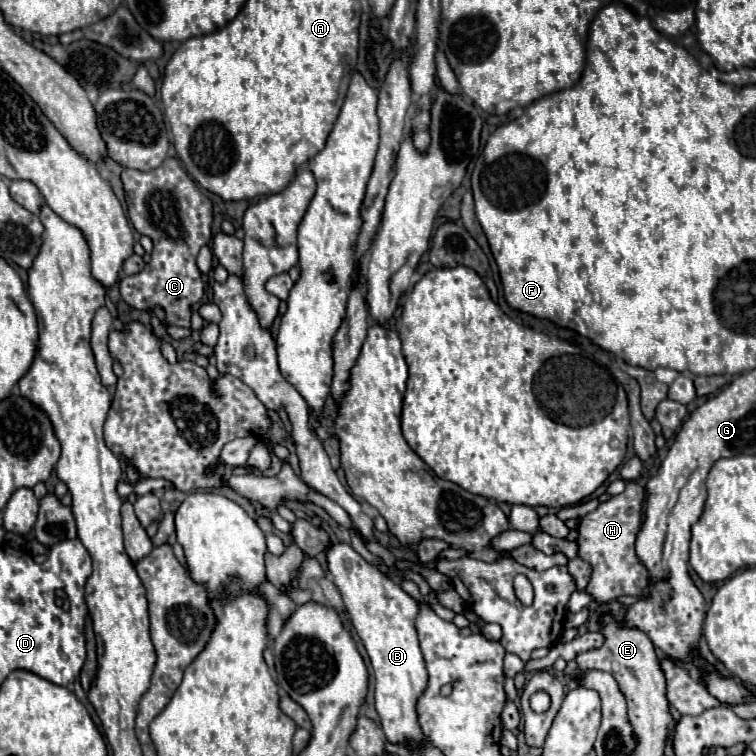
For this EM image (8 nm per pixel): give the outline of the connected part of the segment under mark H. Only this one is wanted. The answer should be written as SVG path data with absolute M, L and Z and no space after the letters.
M626 482L626 490L602 502L594 512L586 514L578 526L580 558L592 564L592 578L586 590L598 602L608 602L620 596L638 596L648 586L648 570L636 556L636 534L640 530L644 490L636 482Z

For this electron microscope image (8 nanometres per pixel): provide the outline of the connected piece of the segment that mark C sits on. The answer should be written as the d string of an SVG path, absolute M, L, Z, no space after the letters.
M166 158L160 168L154 168L150 172L140 170L122 170L122 184L124 184L124 198L128 204L128 216L134 228L140 234L146 234L154 242L152 260L146 264L146 268L133 276L124 276L120 280L120 294L126 304L140 312L152 312L156 306L164 308L166 320L174 326L188 328L191 322L192 306L200 302L204 296L205 284L200 276L200 270L196 268L196 256L202 246L210 244L212 240L212 202L208 196L204 196L192 178L186 174L186 170L180 166L178 158Z

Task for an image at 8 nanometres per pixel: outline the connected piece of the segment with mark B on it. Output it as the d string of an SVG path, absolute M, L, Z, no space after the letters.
M348 542L328 546L326 560L328 574L340 590L352 624L372 660L376 674L376 710L380 714L380 724L386 738L394 744L406 744L408 740L420 740L426 744L422 730L418 730L414 710L428 678L414 628L418 602L388 576L384 576L376 566L366 562Z

